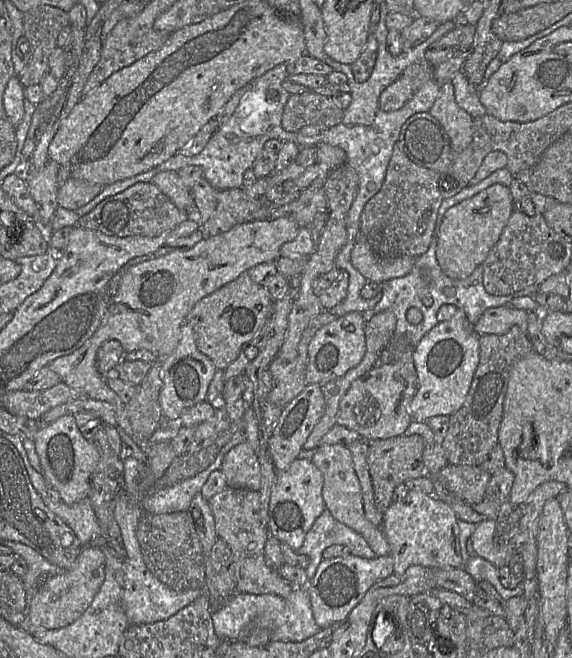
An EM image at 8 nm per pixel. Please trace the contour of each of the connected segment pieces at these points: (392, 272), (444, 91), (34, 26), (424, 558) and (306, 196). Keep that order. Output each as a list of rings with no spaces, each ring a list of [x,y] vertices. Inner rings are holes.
[[[359,233],[351,250],[351,263],[369,282],[383,283],[400,278],[412,270],[414,259],[407,255],[386,257],[374,252],[364,235]]]
[[[446,80],[439,83],[439,96],[428,113],[443,127],[452,149],[461,152],[472,141],[473,118],[457,104],[451,81]]]
[[[40,5],[22,13],[24,37],[29,43],[29,51],[24,55],[23,68],[18,80],[24,87],[40,84],[48,66],[50,54],[57,47],[60,31],[70,26],[68,12]]]
[[[408,490],[400,501],[392,502],[382,515],[380,526],[393,558],[394,574],[403,575],[411,565],[429,568],[462,568],[458,518],[452,508],[434,495]]]
[[[309,187],[303,190],[296,200],[274,209],[270,213],[270,219],[292,218],[300,228],[307,227],[317,213],[327,211],[327,205],[324,188]]]

